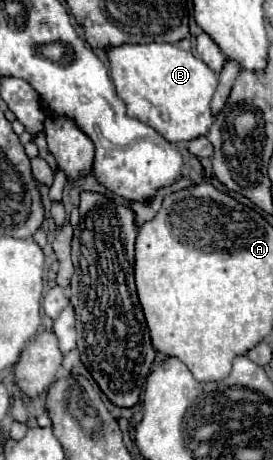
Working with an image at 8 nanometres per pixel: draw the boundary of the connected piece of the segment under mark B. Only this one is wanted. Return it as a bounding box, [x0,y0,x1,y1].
[105,42,217,142]

